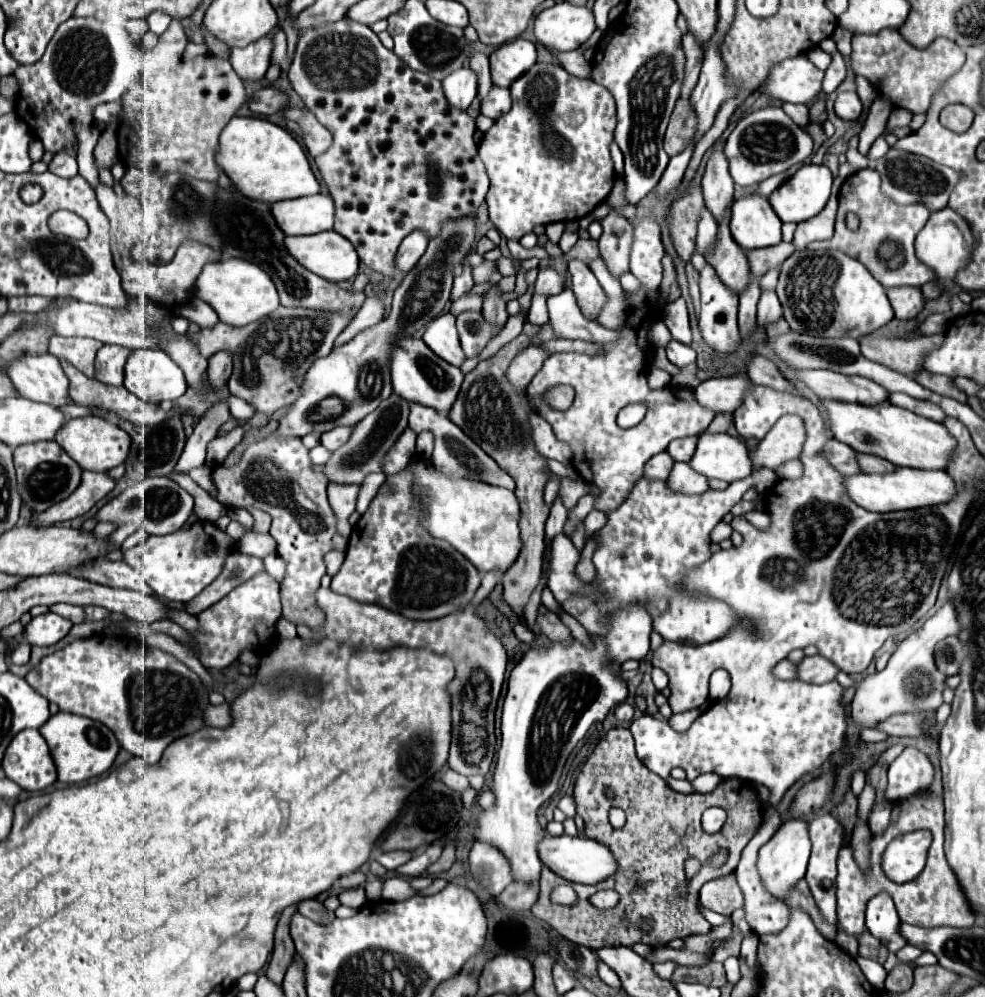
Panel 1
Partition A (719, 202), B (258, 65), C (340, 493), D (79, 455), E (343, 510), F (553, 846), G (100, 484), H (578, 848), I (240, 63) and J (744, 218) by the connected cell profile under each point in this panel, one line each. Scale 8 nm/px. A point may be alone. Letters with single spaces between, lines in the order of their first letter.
A
B I
C E
D
F H
G
J

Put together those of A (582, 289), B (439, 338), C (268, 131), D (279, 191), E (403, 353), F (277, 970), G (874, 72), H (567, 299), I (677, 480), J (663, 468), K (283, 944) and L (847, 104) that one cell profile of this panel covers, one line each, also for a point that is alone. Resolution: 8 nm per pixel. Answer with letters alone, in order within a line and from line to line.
A
B
C D
E
F K
G
H
I
J
L

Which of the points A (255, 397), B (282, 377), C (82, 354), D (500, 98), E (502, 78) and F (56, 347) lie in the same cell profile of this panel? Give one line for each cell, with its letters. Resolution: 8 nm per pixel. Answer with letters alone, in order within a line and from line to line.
A B
C F
D
E

